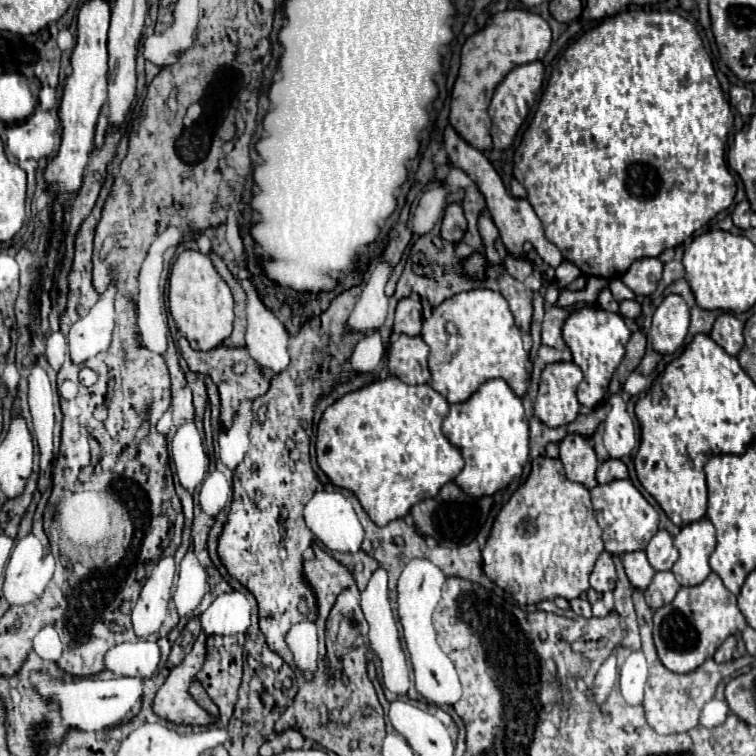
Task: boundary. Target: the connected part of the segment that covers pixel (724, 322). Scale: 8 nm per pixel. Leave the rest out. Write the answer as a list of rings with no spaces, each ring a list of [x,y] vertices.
[[[720,314],[714,322],[710,338],[718,342],[730,356],[736,356],[744,346],[744,324],[734,314]]]

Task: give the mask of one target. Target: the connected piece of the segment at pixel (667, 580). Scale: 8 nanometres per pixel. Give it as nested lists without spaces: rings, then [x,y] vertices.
[[[656,572],[656,576],[652,578],[650,586],[644,590],[646,596],[646,604],[654,610],[670,604],[678,592],[680,584],[676,582],[672,572]]]

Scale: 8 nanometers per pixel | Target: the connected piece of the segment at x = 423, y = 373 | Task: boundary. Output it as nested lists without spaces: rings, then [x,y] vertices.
[[[396,336],[388,348],[388,370],[404,384],[428,384],[428,346],[422,338]]]

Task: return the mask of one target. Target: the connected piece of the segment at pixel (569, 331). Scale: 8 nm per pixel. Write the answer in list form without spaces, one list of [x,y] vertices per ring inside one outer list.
[[[582,306],[578,310],[572,310],[562,326],[562,338],[566,346],[572,352],[574,364],[582,370],[584,378],[578,386],[578,402],[586,408],[596,408],[598,402],[604,398],[604,392],[608,388],[608,382],[618,368],[620,360],[626,354],[626,344],[630,340],[632,332],[626,326],[624,318],[618,312],[602,310],[600,306]]]

